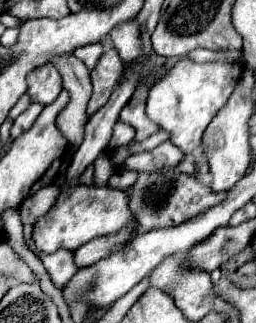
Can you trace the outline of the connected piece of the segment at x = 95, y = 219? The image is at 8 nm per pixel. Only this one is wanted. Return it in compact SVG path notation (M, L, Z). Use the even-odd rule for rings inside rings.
M78 186L68 198L56 202L56 206L36 222L34 244L44 254L52 254L62 248L74 252L78 246L94 238L118 234L118 230L124 230L126 226L130 226L130 222L134 222L134 218L128 208L126 192L110 186Z

